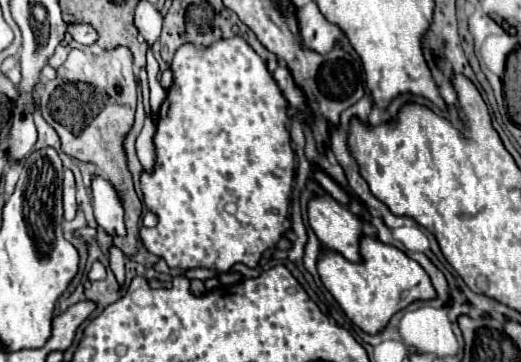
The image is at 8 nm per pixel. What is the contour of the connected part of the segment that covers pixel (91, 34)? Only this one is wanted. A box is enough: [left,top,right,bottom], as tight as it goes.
[67,24,98,45]

